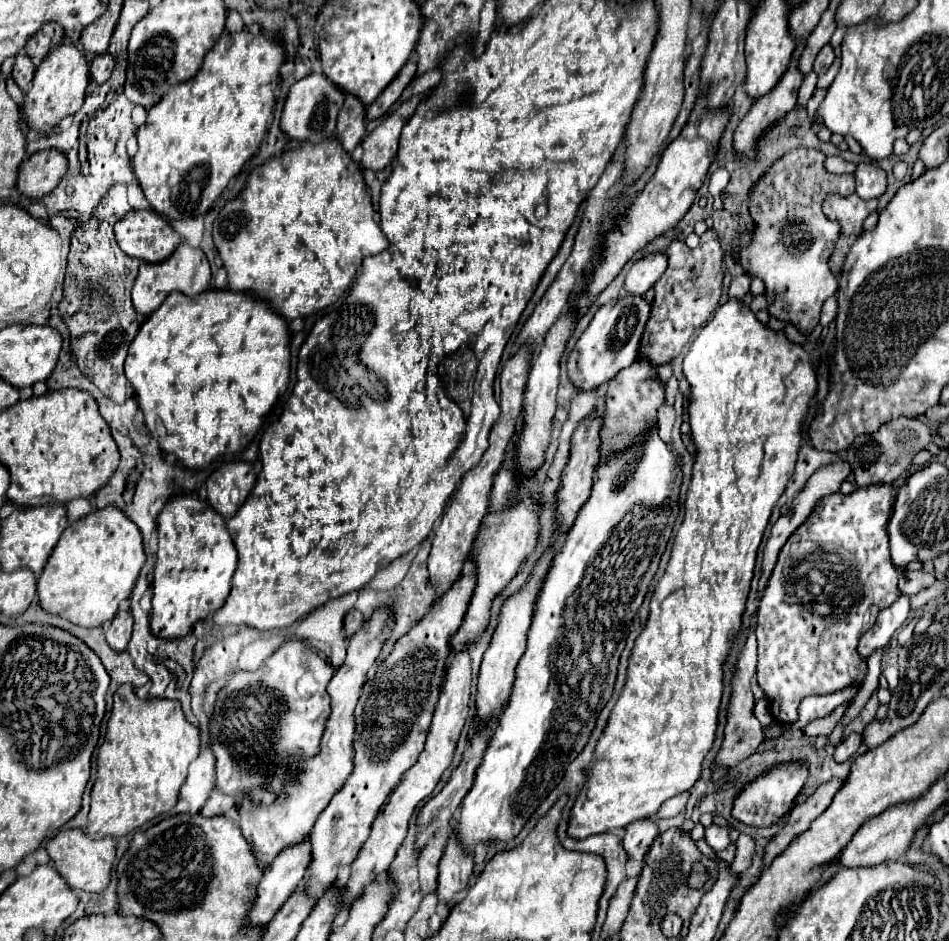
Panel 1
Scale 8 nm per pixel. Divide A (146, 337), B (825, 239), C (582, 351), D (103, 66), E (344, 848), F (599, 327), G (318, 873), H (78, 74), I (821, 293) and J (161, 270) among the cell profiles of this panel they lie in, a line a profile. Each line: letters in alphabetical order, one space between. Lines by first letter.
A
B I
C F
D
E G
H
J

